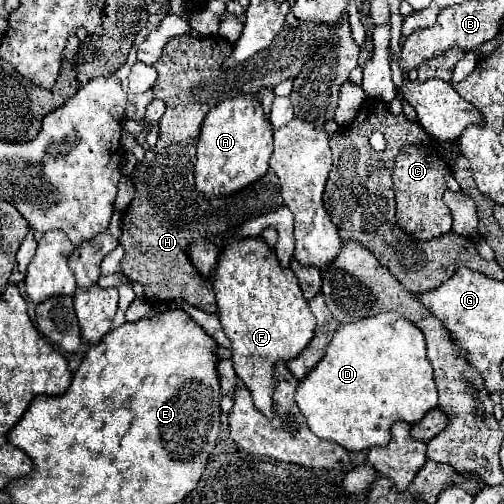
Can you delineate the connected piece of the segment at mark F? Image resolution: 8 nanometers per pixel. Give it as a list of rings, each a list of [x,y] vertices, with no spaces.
[[[262,238],[228,240],[218,258],[212,284],[224,334],[232,340],[234,372],[250,390],[256,408],[264,416],[274,416],[274,368],[278,362],[296,358],[312,340],[316,328],[314,314],[302,296],[294,272],[280,266],[274,250]]]

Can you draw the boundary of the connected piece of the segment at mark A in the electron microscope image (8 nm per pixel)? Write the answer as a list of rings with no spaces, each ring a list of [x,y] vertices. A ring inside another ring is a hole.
[[[236,96],[220,102],[206,116],[198,140],[198,160],[194,166],[196,190],[204,198],[230,196],[244,190],[268,172],[272,152],[272,126],[266,122],[262,104],[252,96]]]

